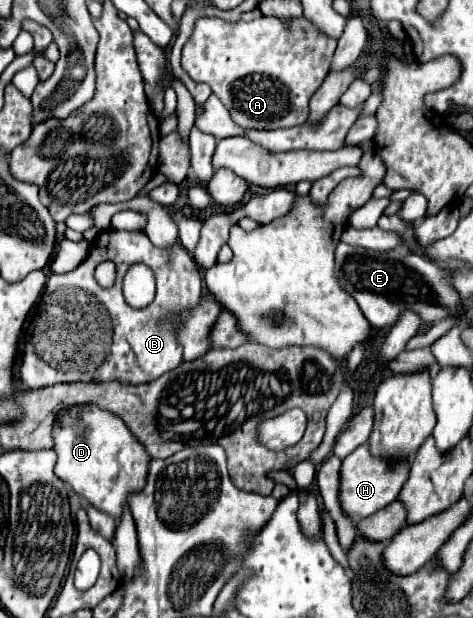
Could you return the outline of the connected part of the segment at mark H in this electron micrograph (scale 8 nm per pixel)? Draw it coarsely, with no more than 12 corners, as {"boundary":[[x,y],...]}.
{"boundary":[[345,457],[339,503],[347,517],[369,517],[397,499],[409,473],[369,457]]}

